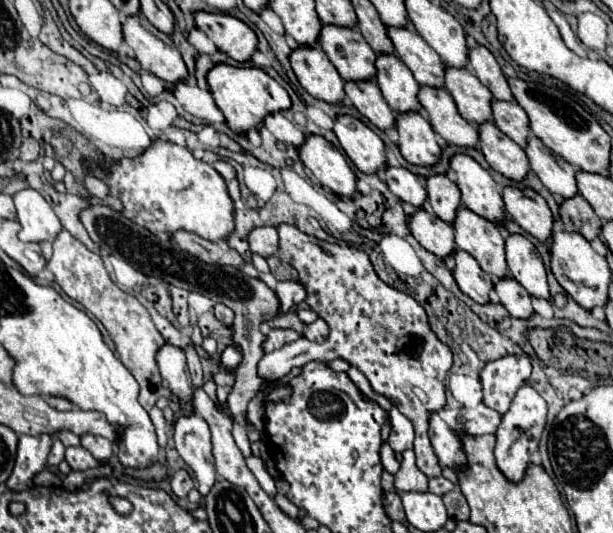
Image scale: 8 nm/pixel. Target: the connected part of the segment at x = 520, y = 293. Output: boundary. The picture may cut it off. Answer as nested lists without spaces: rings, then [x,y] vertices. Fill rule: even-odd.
[[[512,278],[498,280],[494,290],[500,296],[502,306],[510,312],[510,316],[528,320],[534,314],[532,298],[528,296],[528,292],[524,292],[524,288],[520,288],[520,284],[516,280],[512,280]]]

